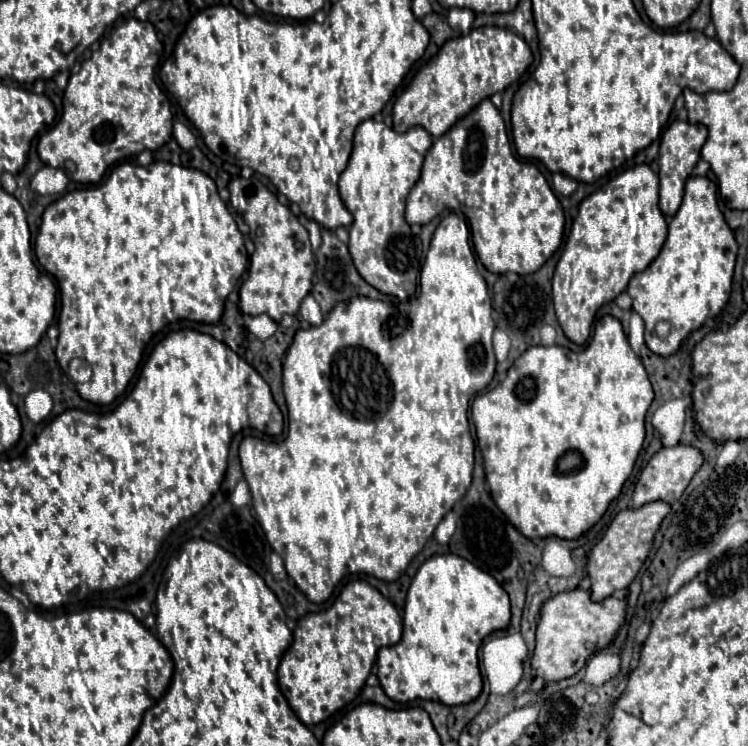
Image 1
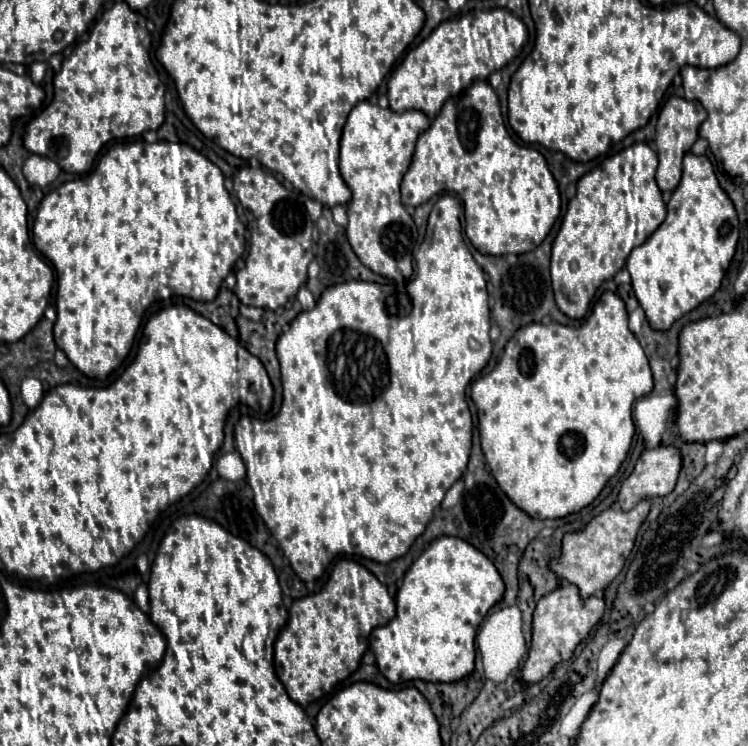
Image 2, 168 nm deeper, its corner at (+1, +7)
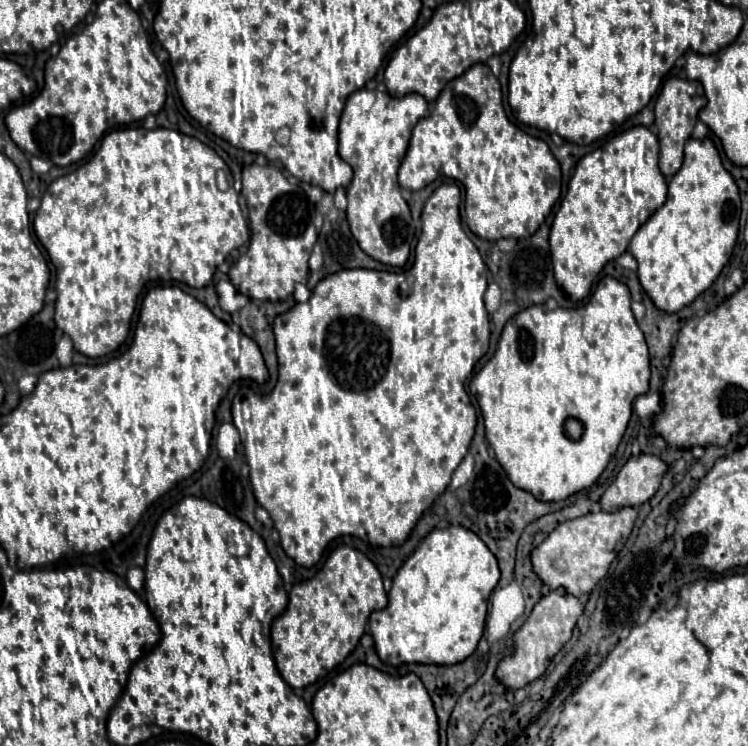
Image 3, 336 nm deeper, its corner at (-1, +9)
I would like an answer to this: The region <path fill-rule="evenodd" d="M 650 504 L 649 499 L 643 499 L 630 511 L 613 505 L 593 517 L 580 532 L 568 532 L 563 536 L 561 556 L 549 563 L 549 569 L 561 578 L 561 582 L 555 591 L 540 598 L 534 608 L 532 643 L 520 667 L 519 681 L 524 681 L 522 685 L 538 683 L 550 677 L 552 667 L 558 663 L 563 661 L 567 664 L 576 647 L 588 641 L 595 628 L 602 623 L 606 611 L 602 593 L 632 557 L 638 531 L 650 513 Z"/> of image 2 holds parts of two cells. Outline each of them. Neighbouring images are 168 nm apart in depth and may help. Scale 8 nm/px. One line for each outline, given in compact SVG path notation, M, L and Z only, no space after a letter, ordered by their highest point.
M643 499L630 511L623 511L620 506L613 505L593 517L580 532L566 533L561 541L561 556L550 560L549 569L561 580L574 583L582 599L602 594L632 557L638 531L650 513L650 504L649 499Z
M561 580L559 587L544 595L538 600L533 611L532 643L530 644L527 658L520 667L520 683L522 685L538 683L550 677L552 667L558 663L567 664L573 657L575 649L583 641L588 641L595 628L602 623L606 603L603 595L591 595L588 599L582 599L578 587L574 583Z

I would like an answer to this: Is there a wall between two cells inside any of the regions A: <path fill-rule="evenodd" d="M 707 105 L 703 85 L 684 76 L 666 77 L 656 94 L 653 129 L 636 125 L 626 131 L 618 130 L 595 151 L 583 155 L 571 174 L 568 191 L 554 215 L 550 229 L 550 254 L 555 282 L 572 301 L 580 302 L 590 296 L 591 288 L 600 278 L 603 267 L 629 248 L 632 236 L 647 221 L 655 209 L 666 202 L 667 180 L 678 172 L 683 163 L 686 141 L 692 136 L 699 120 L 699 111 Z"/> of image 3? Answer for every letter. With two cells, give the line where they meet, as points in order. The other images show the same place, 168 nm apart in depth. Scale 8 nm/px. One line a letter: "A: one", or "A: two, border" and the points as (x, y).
A: two, border (653, 128), (658, 140), (659, 170), (667, 179)

